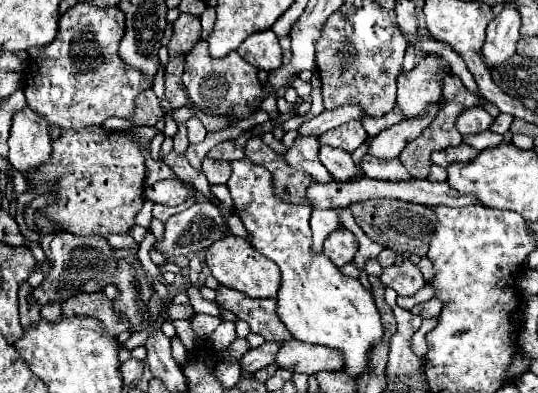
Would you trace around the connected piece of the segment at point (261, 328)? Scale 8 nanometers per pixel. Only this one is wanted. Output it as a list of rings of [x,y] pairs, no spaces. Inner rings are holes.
[[[219,285],[215,293],[217,305],[235,313],[239,319],[247,321],[253,333],[263,335],[267,341],[293,339],[277,315],[275,299],[253,299],[225,285]]]

